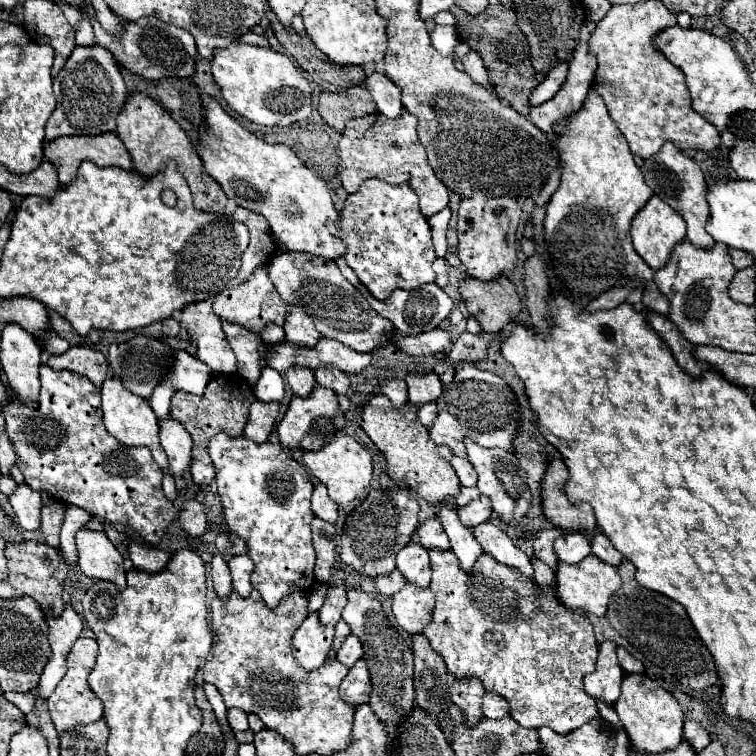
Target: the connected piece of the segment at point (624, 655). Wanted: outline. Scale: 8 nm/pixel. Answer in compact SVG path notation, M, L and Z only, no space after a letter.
M618 647L618 661L626 673L644 673L644 667L638 659L634 659L624 647Z

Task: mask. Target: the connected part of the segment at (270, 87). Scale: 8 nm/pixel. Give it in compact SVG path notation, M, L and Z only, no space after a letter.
M234 41L230 47L218 49L214 53L212 77L230 109L256 125L286 127L308 119L312 113L310 81L290 57L282 57L282 53L274 53L272 49Z

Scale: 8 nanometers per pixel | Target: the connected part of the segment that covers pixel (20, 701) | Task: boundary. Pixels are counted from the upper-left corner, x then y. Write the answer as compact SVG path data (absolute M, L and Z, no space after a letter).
M4 693L4 697L14 703L24 715L28 715L28 711L32 711L34 707L34 697L32 695L20 695L20 693Z

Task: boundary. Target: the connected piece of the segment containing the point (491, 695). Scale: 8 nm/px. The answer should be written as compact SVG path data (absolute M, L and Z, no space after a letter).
M486 691L484 701L482 701L482 713L484 713L484 717L490 717L490 719L502 719L502 717L510 715L510 705L498 693Z

